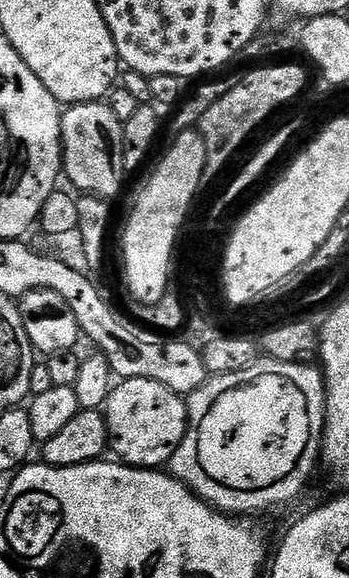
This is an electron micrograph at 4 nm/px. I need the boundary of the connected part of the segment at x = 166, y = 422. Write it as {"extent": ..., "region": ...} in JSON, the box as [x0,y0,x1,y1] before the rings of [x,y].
{"extent":[103,379,188,469],"region":[[[122,379],[116,383],[104,404],[103,413],[106,418],[110,451],[115,452],[118,455],[116,457],[128,467],[158,469],[170,463],[177,446],[181,444],[187,433],[188,414],[184,397],[179,396],[173,390],[169,390],[161,382],[154,382],[153,379]]]}

